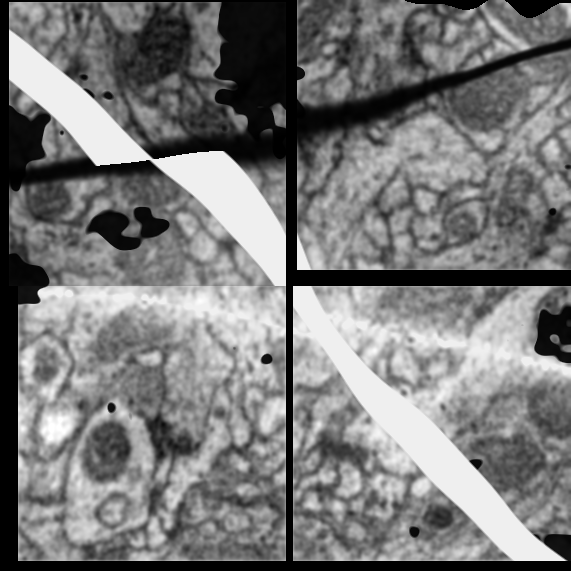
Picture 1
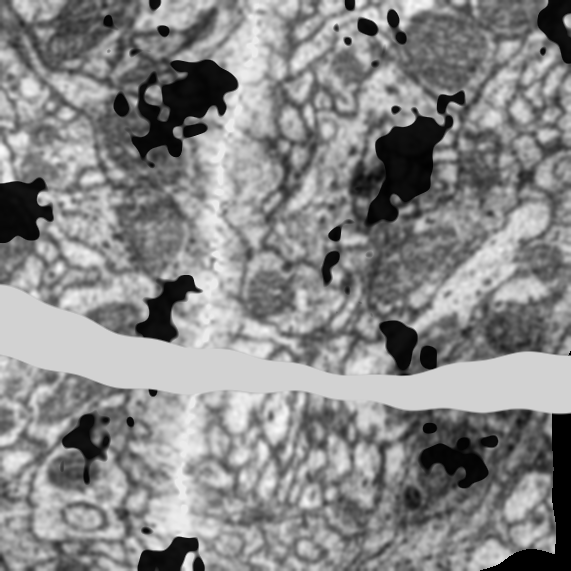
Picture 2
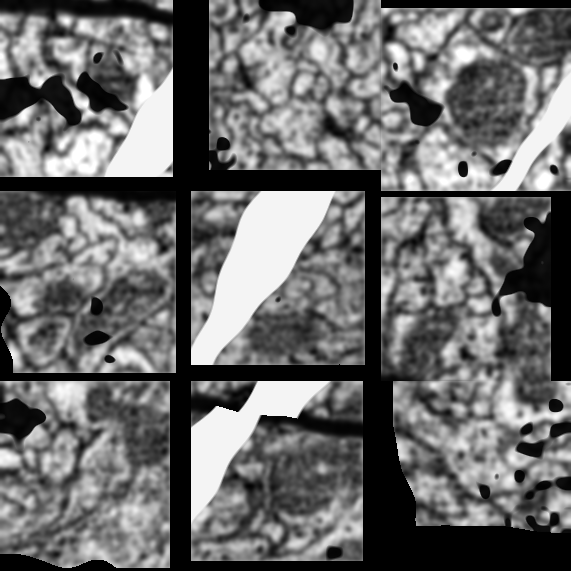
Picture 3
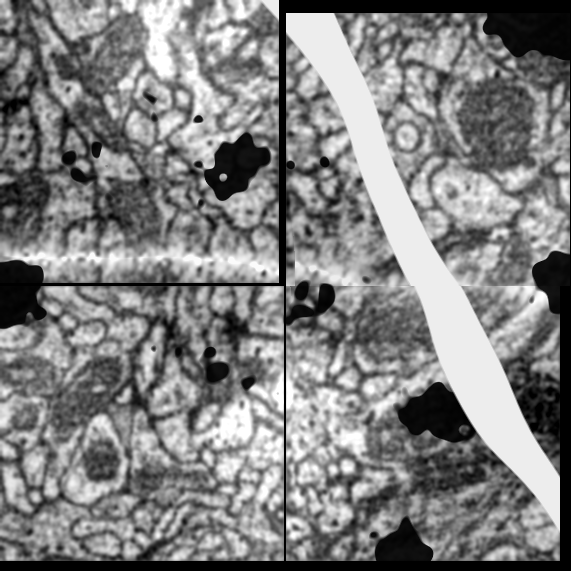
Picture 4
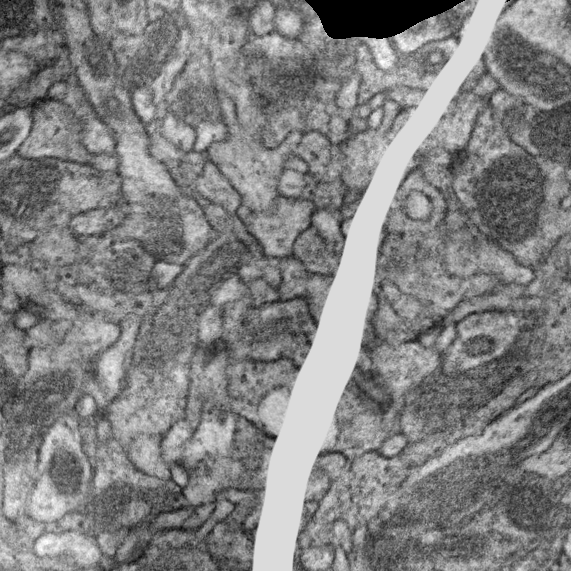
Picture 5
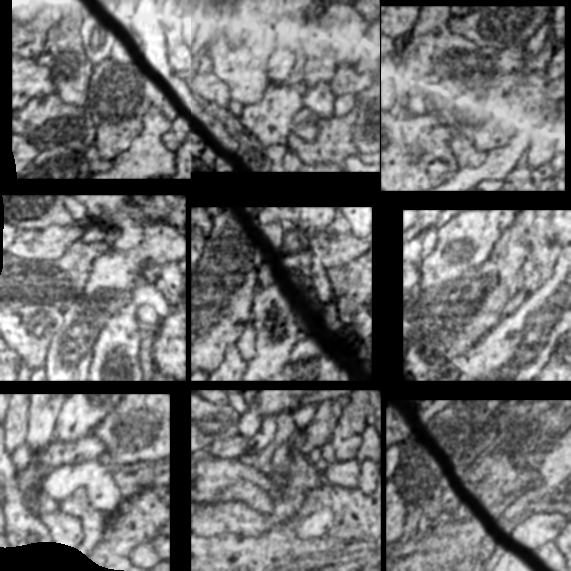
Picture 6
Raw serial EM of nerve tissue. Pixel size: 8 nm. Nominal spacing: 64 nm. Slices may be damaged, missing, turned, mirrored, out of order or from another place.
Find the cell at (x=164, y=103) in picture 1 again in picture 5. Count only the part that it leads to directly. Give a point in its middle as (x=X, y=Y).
(x=143, y=106)

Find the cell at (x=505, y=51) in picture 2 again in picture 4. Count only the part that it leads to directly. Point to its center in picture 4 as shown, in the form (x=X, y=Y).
(x=557, y=95)

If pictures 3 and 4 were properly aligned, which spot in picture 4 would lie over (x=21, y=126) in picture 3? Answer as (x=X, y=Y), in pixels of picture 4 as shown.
(x=169, y=405)

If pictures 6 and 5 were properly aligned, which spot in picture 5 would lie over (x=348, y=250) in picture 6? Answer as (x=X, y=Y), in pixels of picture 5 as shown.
(x=397, y=335)

